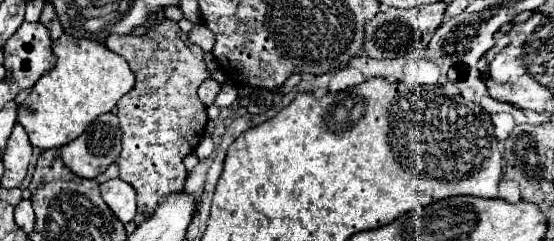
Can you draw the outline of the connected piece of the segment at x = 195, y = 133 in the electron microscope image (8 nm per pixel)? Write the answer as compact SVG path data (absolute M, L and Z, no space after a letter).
M164 18L146 34L112 34L104 42L112 52L124 56L136 76L136 86L118 102L122 124L122 152L116 160L120 178L136 190L138 212L150 218L164 196L184 190L184 156L190 154L204 136L206 106L196 96L202 80L208 78L204 52L188 40L178 22Z

